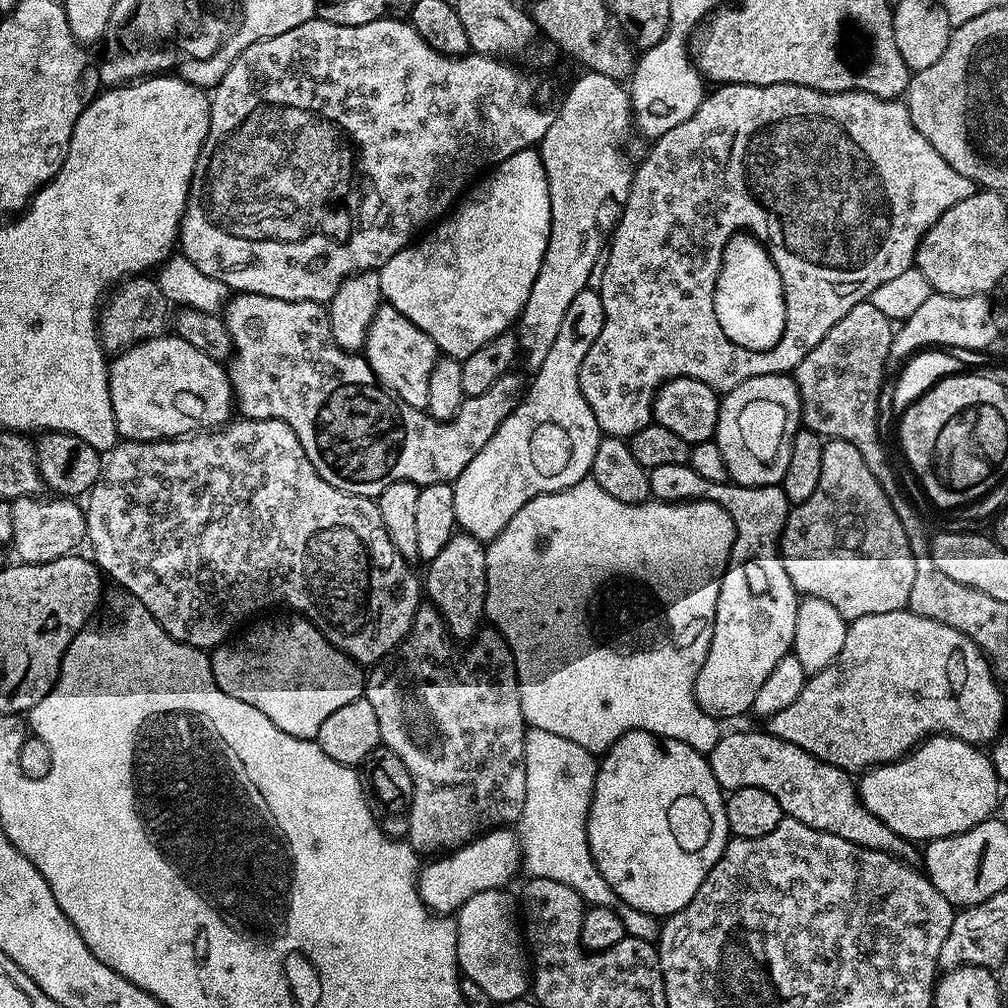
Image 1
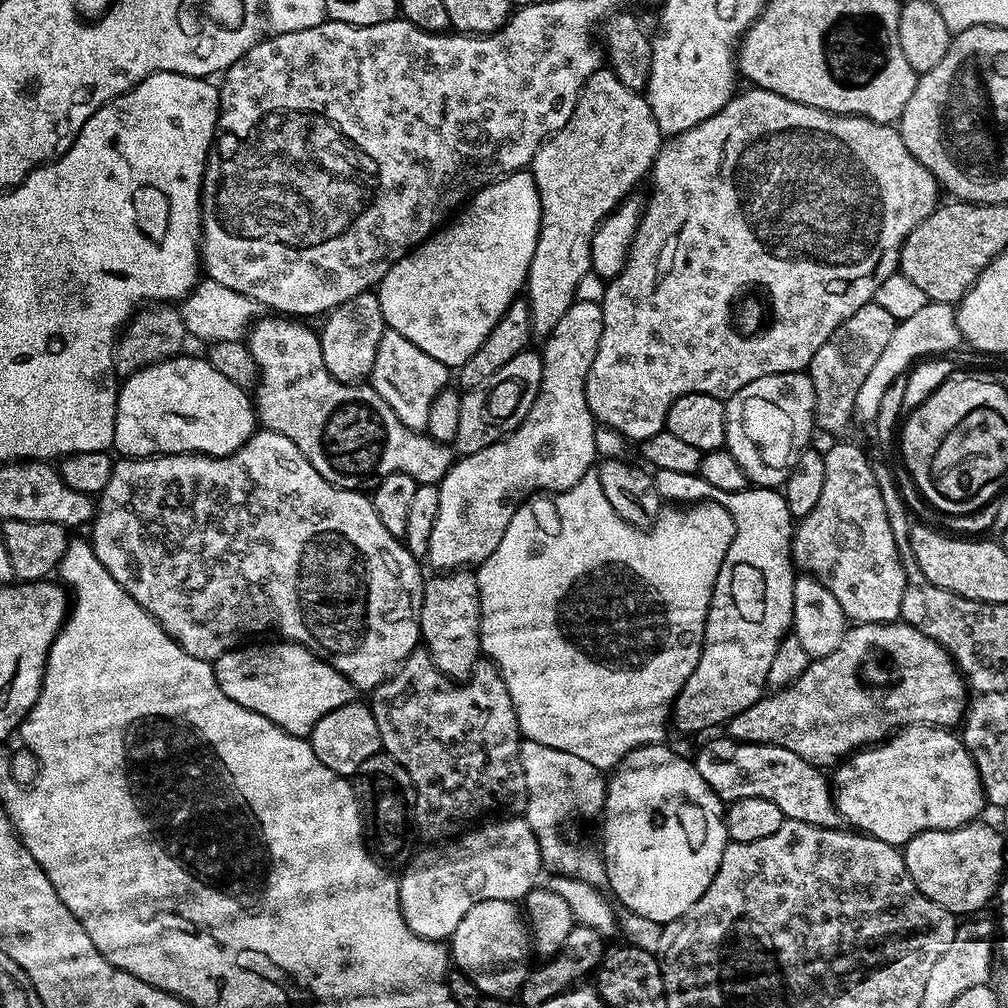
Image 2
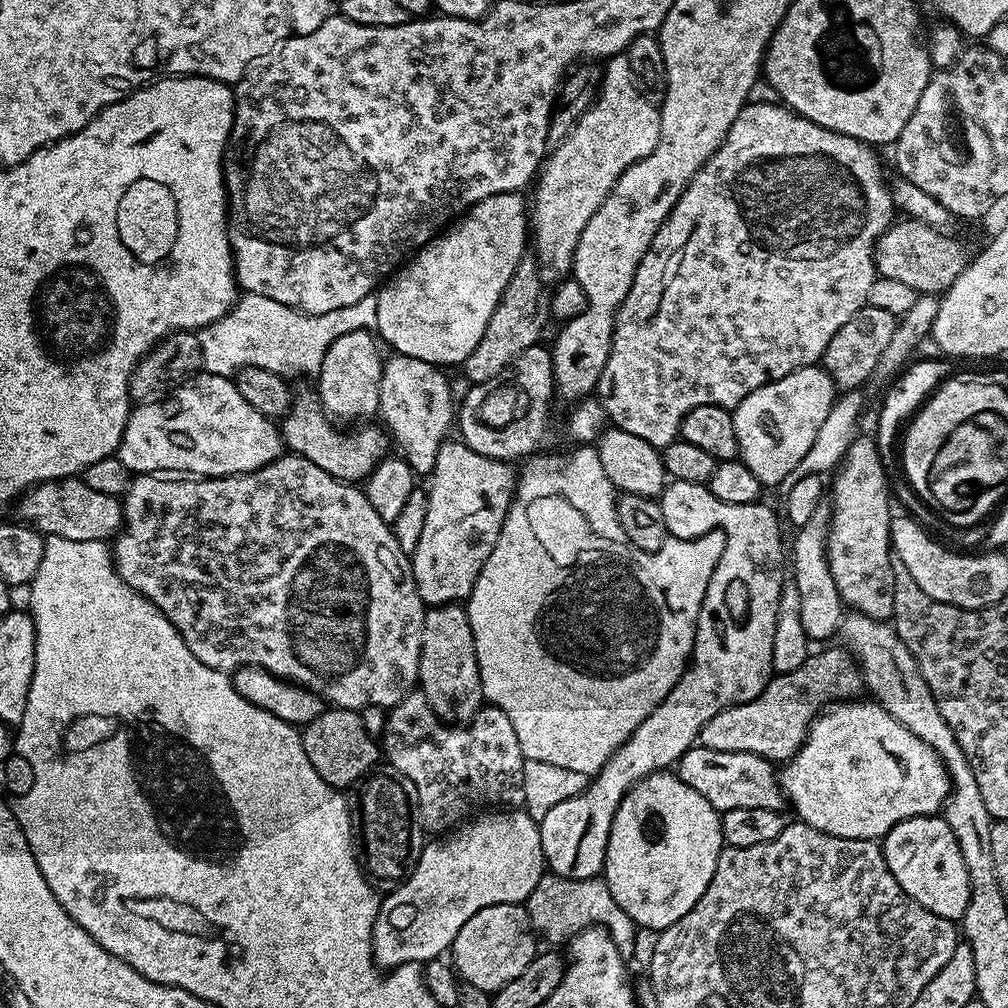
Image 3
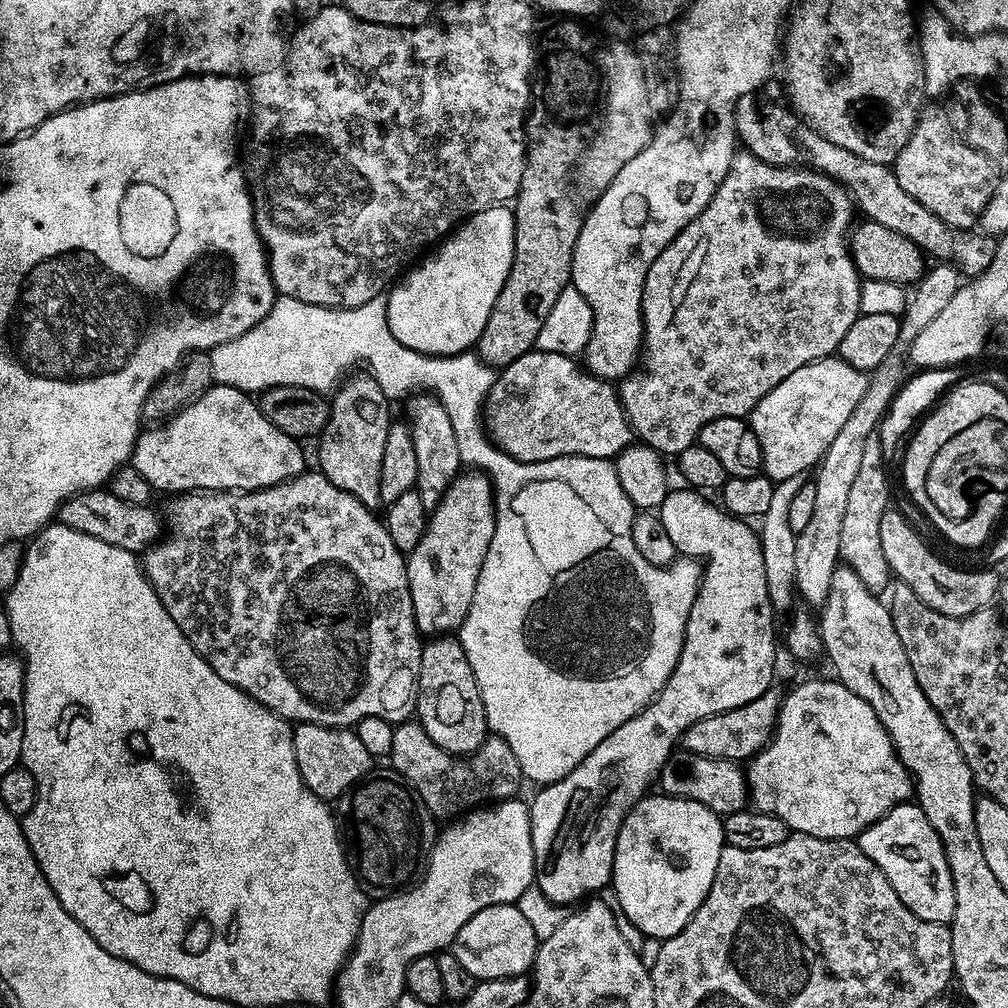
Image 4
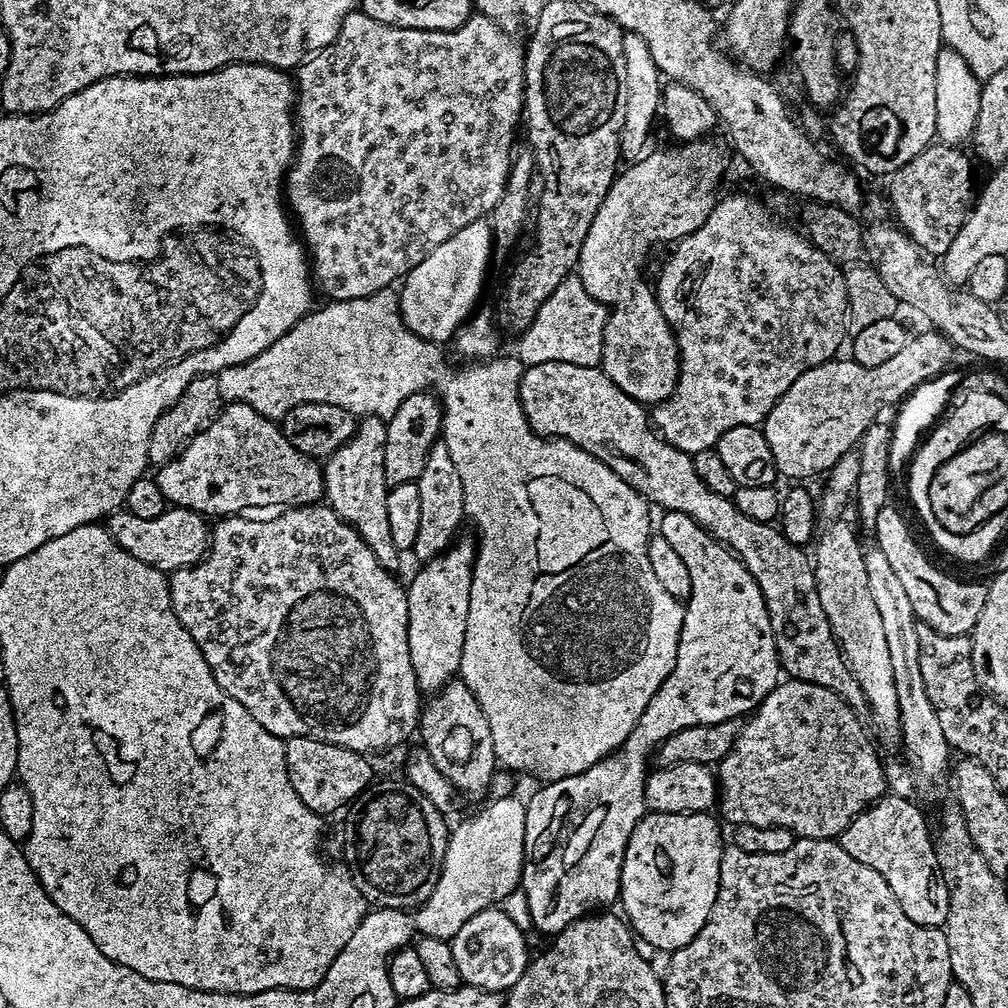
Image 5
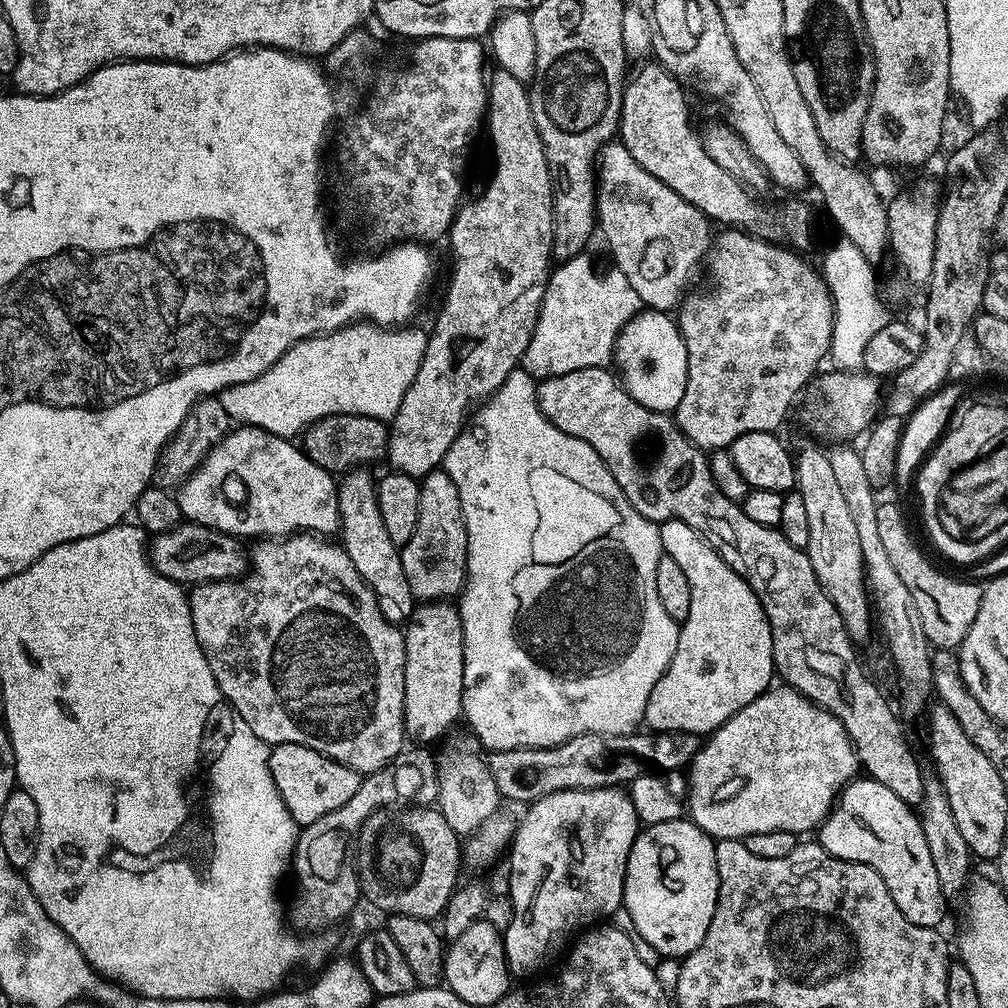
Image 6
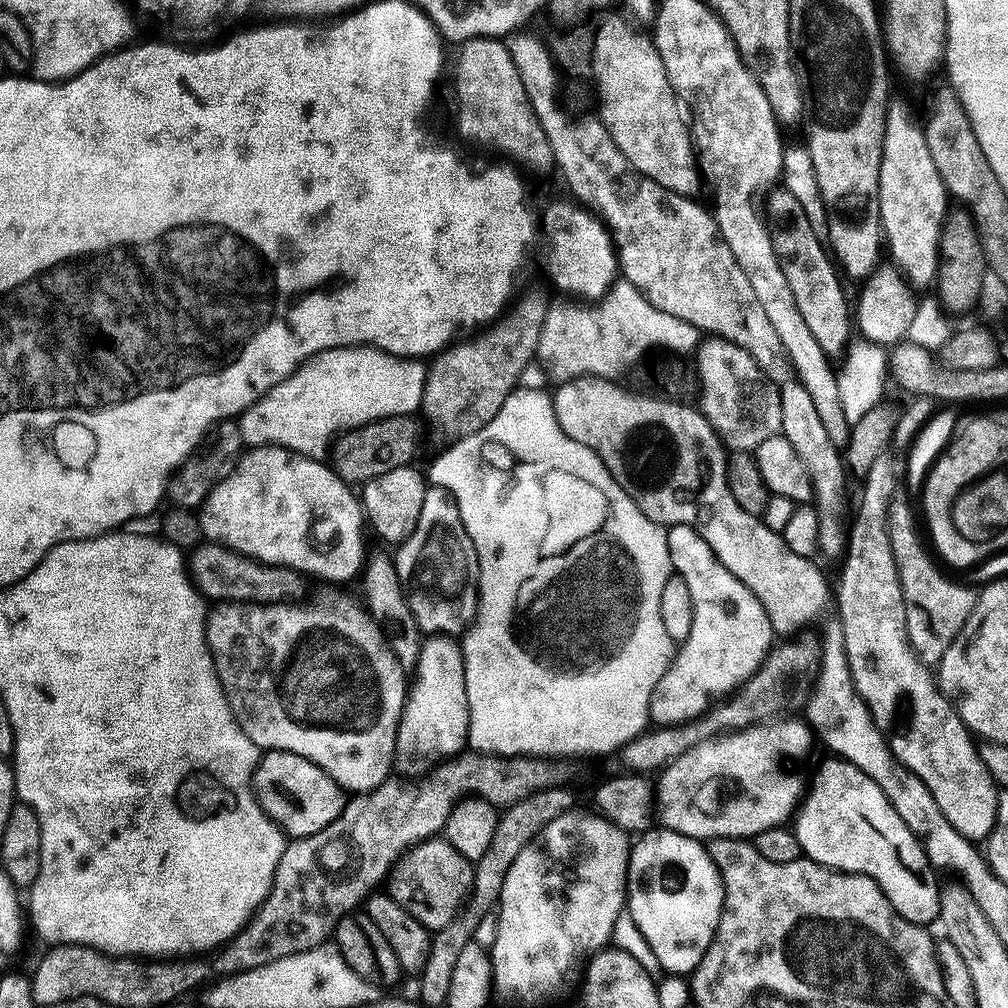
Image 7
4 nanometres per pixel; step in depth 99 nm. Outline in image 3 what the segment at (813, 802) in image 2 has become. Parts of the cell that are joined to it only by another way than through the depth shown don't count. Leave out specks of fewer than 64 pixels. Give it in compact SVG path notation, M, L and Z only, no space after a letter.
M693 746L682 754L678 761L678 775L686 786L698 790L710 806L723 814L730 810L754 810L765 808L777 810L782 804L782 793L777 769L773 761L762 758L758 754L742 754L730 750L710 750Z

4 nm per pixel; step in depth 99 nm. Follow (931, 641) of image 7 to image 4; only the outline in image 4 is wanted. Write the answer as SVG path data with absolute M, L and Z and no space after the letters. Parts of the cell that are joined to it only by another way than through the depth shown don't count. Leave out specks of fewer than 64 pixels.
M892 506L882 514L882 554L886 554L891 575L906 582L910 590L914 590L914 594L918 594L918 598L938 614L969 616L989 607L1000 591L1001 577L987 572L992 571L987 567L980 568L977 572L967 572L964 568L955 568L954 565L939 560L924 545L923 538L912 529L911 522L902 513L895 512L895 507Z

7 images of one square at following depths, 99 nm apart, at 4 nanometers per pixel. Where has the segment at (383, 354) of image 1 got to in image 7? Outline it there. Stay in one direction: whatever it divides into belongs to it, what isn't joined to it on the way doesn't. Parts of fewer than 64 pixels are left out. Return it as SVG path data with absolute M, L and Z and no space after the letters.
M428 487L426 499L422 501L422 514L418 514L418 526L414 526L414 534L410 534L410 538L406 538L395 549L394 559L404 599L407 600L412 617L416 619L416 627L421 633L460 634L475 620L476 601L480 594L478 554L474 550L470 534L466 534L466 526L462 522L456 500L445 488Z

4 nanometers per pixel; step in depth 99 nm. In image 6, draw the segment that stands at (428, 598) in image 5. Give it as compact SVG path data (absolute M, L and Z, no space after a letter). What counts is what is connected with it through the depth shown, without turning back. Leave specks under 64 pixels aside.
M448 602L421 603L415 609L414 618L407 621L404 632L404 731L407 739L420 746L428 746L431 740L439 741L449 735L457 727L456 719L461 719L463 693L464 631L460 609Z

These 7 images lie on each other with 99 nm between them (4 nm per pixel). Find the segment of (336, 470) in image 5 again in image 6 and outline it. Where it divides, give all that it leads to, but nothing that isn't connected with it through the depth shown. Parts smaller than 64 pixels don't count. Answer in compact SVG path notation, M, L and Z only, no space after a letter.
M357 466L339 477L336 490L340 511L338 536L350 562L354 562L354 570L362 574L362 578L379 600L384 617L392 624L400 626L413 619L414 597L410 582L406 582L406 570L402 570L400 548L390 539L386 525L382 522L382 510L378 510L377 477L368 472L371 471L367 467Z

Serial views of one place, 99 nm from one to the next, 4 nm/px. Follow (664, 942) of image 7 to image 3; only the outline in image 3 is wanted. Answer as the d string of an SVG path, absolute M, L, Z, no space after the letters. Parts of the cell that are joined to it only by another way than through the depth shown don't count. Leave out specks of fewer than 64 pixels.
M672 770L652 772L624 795L610 826L602 879L608 884L615 902L637 926L657 930L669 928L678 918L690 914L698 898L706 894L706 886L710 886L710 878L714 878L718 866L720 849L725 847L720 818L721 813L710 806L698 790L686 786Z

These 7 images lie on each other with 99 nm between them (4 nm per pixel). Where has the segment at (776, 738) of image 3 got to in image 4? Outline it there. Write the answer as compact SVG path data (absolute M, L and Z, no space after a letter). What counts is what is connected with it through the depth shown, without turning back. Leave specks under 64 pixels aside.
M770 686L754 702L746 702L746 706L738 706L734 710L726 710L722 714L710 714L710 718L702 718L694 722L684 731L682 737L683 751L698 754L706 758L747 762L764 747L772 738L772 730L776 726L776 716L780 712L782 699L781 689Z

